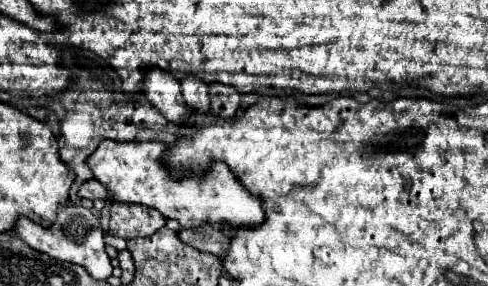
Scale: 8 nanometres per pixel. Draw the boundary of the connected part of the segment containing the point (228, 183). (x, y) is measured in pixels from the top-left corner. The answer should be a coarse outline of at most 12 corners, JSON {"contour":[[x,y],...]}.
{"contour":[[102,141],[88,157],[114,201],[186,229],[266,213],[224,161],[172,177],[168,143]]}

